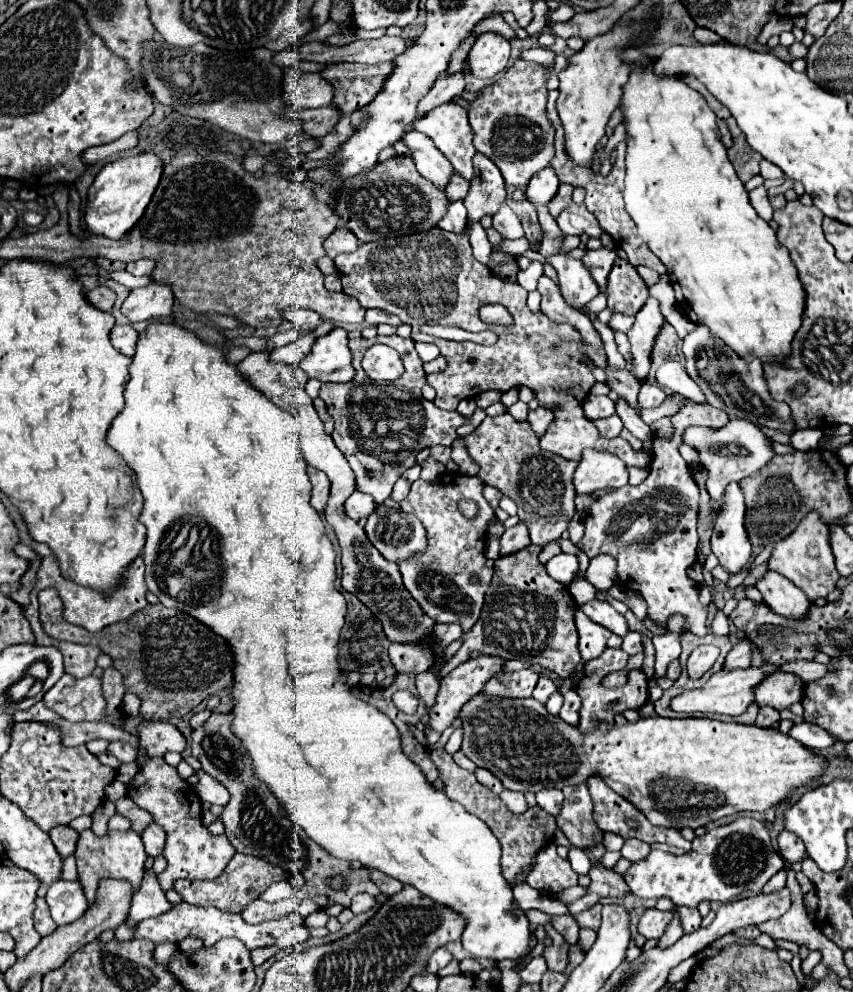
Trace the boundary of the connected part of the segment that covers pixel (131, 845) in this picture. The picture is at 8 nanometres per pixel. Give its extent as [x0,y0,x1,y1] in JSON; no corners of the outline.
[74,830,146,906]

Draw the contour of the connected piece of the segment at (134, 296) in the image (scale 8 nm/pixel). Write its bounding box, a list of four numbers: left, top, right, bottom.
[122,280,174,322]

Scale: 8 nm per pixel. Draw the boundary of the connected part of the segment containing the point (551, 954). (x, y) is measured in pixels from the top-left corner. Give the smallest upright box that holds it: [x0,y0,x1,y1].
[542,923,570,972]

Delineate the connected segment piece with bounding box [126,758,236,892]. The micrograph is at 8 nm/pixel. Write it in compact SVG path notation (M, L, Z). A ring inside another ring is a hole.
M148 758L144 766L136 772L136 776L128 782L128 794L136 806L144 808L152 814L154 822L160 824L166 832L166 848L164 858L168 860L168 868L160 874L160 886L168 892L172 882L178 878L198 878L212 880L222 874L228 862L234 856L234 848L226 836L212 836L202 826L202 802L194 788L178 776L178 770L168 766L164 758Z

